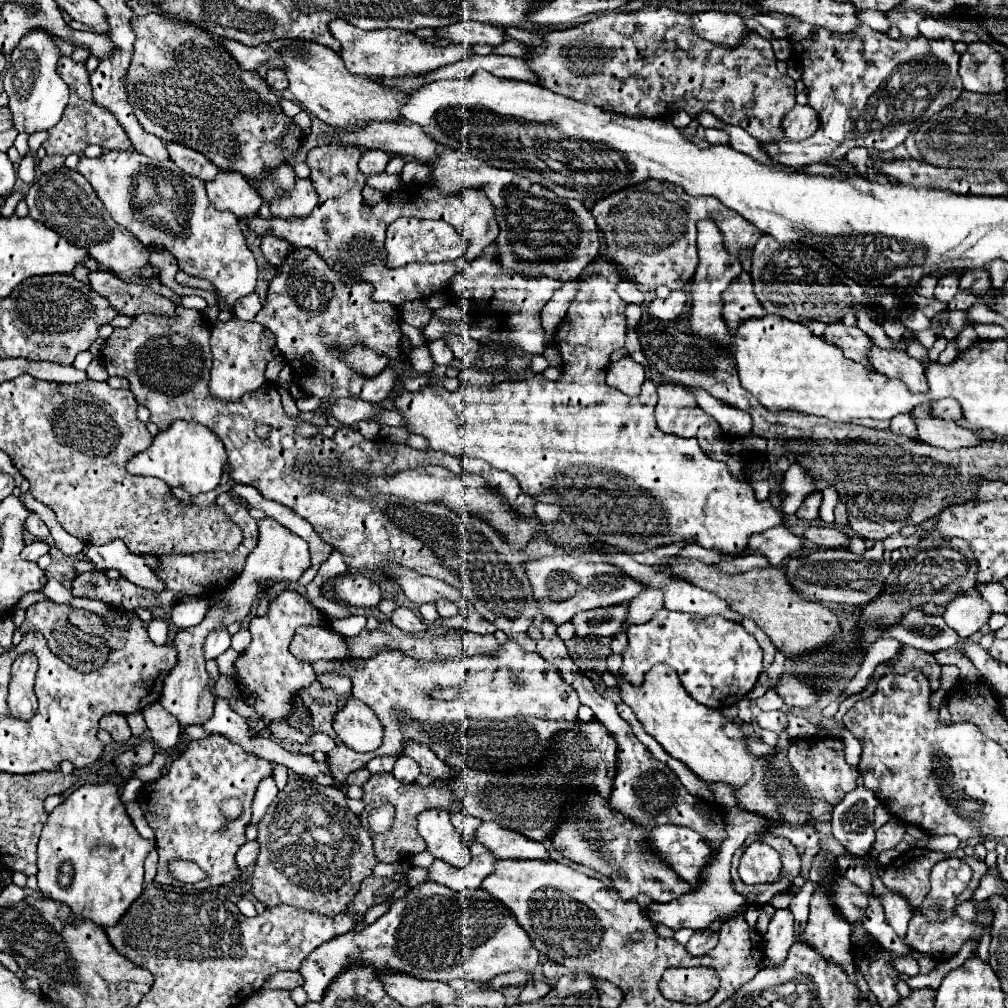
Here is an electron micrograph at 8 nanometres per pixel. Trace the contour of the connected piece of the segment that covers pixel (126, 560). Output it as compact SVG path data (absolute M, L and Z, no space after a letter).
M111 540L103 546L87 544L85 556L97 564L97 570L117 568L123 574L123 578L131 580L133 584L153 590L153 592L161 590L161 582L155 578L153 570L147 568L143 556L129 552L129 548L127 548L127 544L123 544L123 540Z

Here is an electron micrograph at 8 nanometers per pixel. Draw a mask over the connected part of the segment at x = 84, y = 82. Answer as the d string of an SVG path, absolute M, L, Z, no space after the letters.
M63 56L57 64L57 70L61 72L61 78L69 84L71 98L69 98L69 104L67 104L59 124L55 124L55 128L47 130L49 138L43 142L43 148L47 150L47 154L49 156L59 154L59 156L67 158L69 154L83 152L89 144L101 144L105 150L131 150L133 144L131 144L127 132L123 132L121 124L115 120L115 116L109 114L109 110L95 104L95 100L91 96L89 72L87 72L85 64L75 62L71 56Z

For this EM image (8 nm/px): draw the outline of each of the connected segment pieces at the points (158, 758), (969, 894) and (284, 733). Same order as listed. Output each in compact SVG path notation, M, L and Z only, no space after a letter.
M165 752L165 754L155 754L153 762L147 764L147 766L135 768L135 770L133 770L133 776L137 776L143 784L161 778L161 770L163 770L163 766L165 766L165 758L167 758L167 752Z
M971 858L971 860L973 860L973 882L967 886L963 900L973 898L973 890L979 886L979 878L987 872L987 864L985 864L985 862L979 862L979 860L975 860L975 858Z
M271 722L269 724L269 732L275 738L279 738L279 740L283 740L287 744L293 744L293 742L297 742L297 744L309 744L309 736L293 730L287 722Z

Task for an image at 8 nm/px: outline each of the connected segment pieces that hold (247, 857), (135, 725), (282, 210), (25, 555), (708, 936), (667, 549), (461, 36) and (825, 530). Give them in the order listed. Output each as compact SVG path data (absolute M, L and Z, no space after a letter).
M247 842L247 844L243 844L243 846L239 848L239 852L237 852L237 866L239 866L241 870L245 870L247 866L251 866L251 864L255 862L255 858L257 858L257 848L259 848L257 842Z
M133 712L133 714L129 714L129 716L127 716L127 722L129 722L129 728L131 728L131 732L133 732L135 736L143 734L143 732L145 732L145 728L147 728L141 712Z
M297 178L293 192L285 194L281 200L275 200L271 206L271 212L273 212L273 216L285 218L285 220L305 218L317 206L317 200L319 200L319 196L313 188L313 182Z
M35 540L31 544L27 544L21 552L21 558L23 560L31 560L31 562L37 562L43 554L49 554L49 544L47 542L41 542L41 540Z
M695 930L691 940L685 944L685 948L693 956L701 956L701 954L707 954L717 944L717 938L719 938L719 932L715 930Z
M671 544L671 546L661 546L657 550L651 550L651 552L641 552L641 554L633 554L633 558L637 562L643 562L643 564L649 564L649 566L657 566L659 562L663 562L667 556L673 556L673 554L679 554L679 550L683 548L683 544Z
M473 20L469 22L457 22L447 28L437 28L435 36L449 40L453 44L501 44L503 42L503 28L493 28L489 24L477 24Z
M809 526L803 536L819 548L841 548L851 540L847 534L829 526Z

